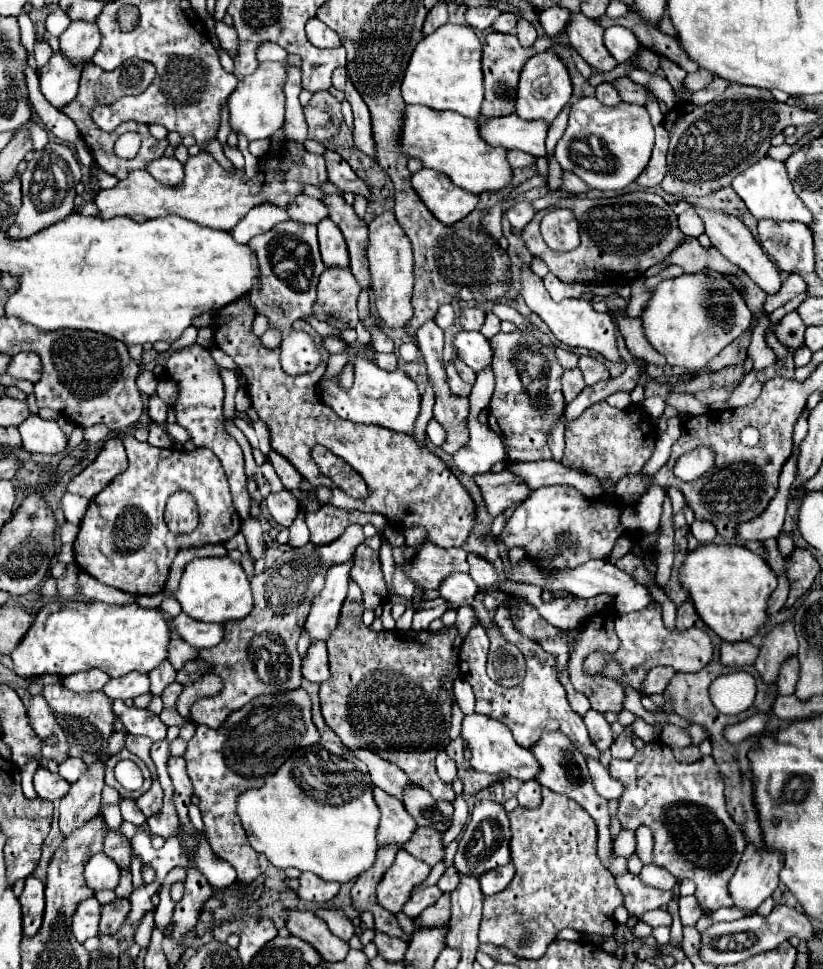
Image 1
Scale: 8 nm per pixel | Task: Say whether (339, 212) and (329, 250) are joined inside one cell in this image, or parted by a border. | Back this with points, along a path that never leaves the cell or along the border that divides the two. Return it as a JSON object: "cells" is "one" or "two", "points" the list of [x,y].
{"cells":"two","points":[[329,217],[340,228],[340,232],[342,232],[346,239],[350,259],[349,267]]}

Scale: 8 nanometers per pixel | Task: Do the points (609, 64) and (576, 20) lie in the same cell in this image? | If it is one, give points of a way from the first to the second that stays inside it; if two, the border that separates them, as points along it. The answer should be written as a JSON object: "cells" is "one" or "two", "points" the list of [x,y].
{"cells":"one","points":[[600,66]]}

